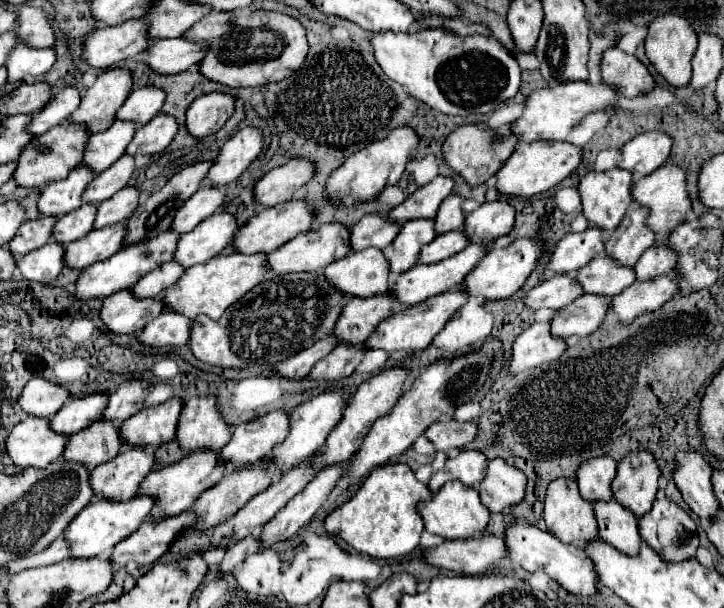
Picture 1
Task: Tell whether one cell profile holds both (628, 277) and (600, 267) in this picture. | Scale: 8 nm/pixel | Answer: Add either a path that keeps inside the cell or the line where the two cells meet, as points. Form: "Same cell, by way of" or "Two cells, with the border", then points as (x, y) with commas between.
Same cell, by way of (614, 272)

